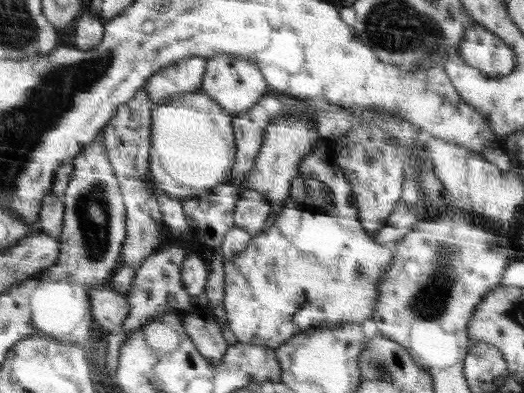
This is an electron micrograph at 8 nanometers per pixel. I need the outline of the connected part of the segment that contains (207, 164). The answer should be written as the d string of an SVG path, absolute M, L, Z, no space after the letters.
M201 89L170 96L153 107L154 146L149 148L149 168L154 184L172 198L188 198L206 196L214 186L228 182L237 154L234 116Z

